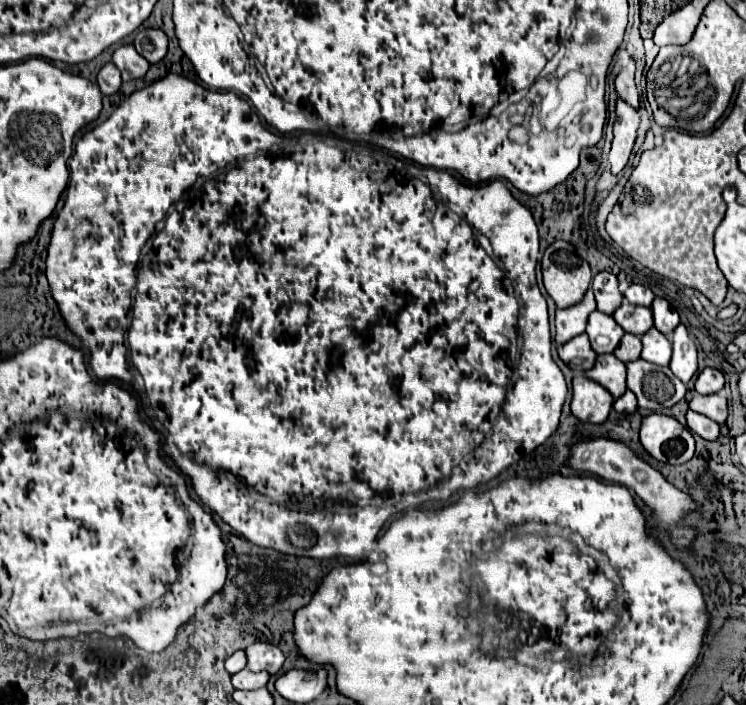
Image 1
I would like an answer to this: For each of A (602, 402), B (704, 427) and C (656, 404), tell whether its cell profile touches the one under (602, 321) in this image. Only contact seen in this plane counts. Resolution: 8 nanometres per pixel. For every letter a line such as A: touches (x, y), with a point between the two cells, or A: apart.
A: apart
B: apart
C: apart

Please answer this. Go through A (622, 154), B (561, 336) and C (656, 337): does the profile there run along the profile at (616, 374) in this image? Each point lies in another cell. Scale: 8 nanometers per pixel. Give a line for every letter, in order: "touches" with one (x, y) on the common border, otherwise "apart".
A: apart
B: apart
C: apart

